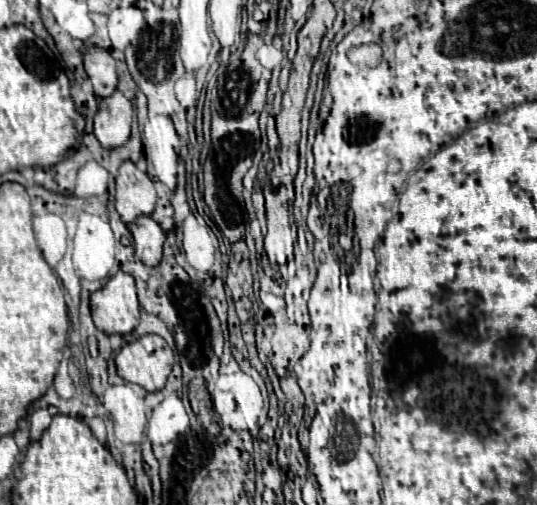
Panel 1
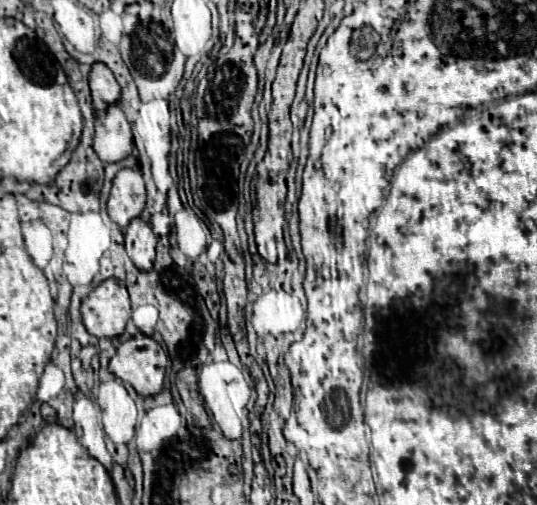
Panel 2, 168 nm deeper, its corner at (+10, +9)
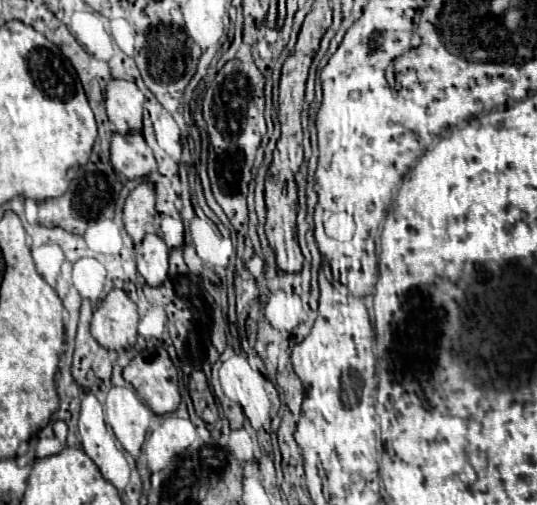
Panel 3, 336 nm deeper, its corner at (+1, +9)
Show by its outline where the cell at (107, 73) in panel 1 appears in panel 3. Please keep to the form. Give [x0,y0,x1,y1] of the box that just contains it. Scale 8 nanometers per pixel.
[105,79,145,133]

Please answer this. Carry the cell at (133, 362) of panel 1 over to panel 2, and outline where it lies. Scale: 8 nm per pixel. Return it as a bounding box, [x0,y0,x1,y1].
[110,335,168,395]

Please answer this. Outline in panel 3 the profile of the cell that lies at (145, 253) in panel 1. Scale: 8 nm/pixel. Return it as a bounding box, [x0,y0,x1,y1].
[137,233,169,285]

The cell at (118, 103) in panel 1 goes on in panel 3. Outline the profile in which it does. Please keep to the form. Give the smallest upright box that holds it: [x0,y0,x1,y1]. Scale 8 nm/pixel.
[111,133,157,179]

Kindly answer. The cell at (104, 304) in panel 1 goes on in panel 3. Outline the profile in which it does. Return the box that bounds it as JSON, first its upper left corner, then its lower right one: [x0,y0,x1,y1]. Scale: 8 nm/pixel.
[91,289,137,349]

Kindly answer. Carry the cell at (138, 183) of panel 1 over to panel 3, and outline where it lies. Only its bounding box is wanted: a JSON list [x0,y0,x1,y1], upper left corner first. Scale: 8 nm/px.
[123,183,155,245]

